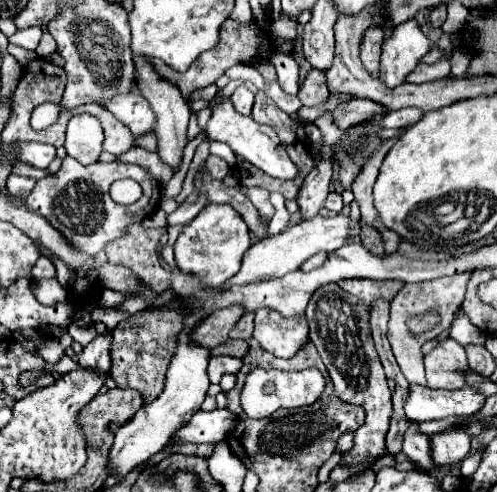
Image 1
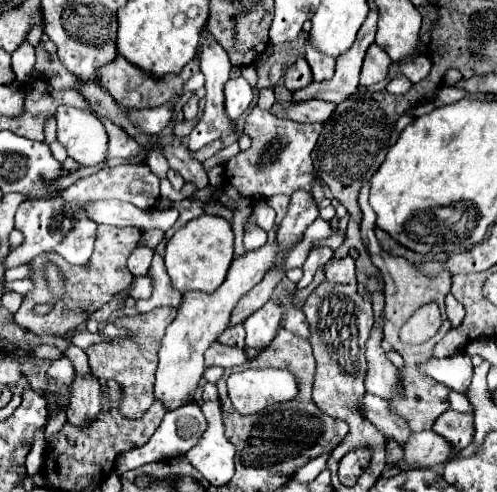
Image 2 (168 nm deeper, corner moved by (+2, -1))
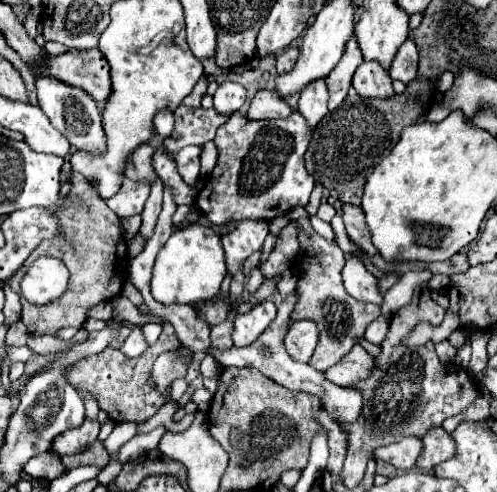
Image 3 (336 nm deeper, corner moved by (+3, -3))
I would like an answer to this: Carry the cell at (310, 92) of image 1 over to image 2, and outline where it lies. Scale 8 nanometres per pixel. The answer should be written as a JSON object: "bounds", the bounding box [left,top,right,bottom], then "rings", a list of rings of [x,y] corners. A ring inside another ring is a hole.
{"bounds":[285,58,311,90],"rings":[[[301,58],[297,60],[295,64],[291,64],[285,72],[285,86],[289,90],[299,90],[299,88],[305,88],[305,84],[311,84],[309,82],[309,64]]]}

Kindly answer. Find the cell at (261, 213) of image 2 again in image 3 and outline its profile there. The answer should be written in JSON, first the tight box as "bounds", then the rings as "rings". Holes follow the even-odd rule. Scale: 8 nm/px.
{"bounds":[222,220,268,274],"rings":[[[238,220],[236,228],[222,236],[222,246],[226,252],[226,268],[230,274],[236,274],[242,260],[246,260],[252,252],[260,250],[264,238],[268,234],[266,220]]]}

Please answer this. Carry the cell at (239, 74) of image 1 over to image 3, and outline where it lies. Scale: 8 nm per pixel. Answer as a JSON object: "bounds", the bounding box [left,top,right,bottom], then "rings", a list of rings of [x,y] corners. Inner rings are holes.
{"bounds":[154,108,174,138],"rings":[[[162,108],[162,110],[154,116],[154,130],[156,130],[162,138],[166,138],[166,136],[170,136],[172,128],[174,128],[174,114],[172,114],[168,108]]]}

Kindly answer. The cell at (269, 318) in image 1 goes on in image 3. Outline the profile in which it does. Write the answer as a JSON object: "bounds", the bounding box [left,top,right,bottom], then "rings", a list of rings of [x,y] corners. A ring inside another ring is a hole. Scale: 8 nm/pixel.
{"bounds":[234,300,276,346],"rings":[[[266,300],[258,306],[254,306],[246,314],[238,314],[234,318],[234,346],[248,346],[252,340],[256,340],[276,318],[276,306]]]}

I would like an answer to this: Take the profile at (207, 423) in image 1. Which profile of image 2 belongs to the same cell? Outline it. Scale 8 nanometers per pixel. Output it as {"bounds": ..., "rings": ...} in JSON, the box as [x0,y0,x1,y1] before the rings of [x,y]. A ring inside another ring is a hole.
{"bounds":[115,402,205,474],"rings":[[[189,402],[189,404],[175,408],[175,410],[169,410],[145,446],[133,448],[133,450],[129,450],[117,458],[115,472],[125,474],[125,472],[139,468],[143,464],[149,464],[149,462],[157,462],[157,460],[171,458],[171,456],[181,456],[181,454],[185,454],[185,450],[193,448],[199,442],[203,432],[205,432],[205,416],[201,414],[201,408],[195,402]]]}

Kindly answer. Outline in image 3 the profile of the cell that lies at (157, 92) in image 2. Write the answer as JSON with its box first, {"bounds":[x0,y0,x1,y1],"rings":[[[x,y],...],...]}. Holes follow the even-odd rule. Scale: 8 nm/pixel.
{"bounds":[48,50,112,106],"rings":[[[94,50],[84,52],[64,52],[60,56],[48,58],[48,76],[56,76],[66,84],[84,88],[100,106],[112,96],[110,68],[104,60],[104,54]]]}

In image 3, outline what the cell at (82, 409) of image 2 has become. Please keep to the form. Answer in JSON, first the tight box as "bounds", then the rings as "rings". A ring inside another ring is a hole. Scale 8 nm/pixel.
{"bounds":[54,418,100,454],"rings":[[[84,418],[84,424],[56,436],[54,440],[54,452],[56,454],[74,454],[74,452],[80,452],[84,448],[88,448],[96,438],[98,438],[98,432],[100,432],[100,422],[98,420],[90,420],[90,418]]]}

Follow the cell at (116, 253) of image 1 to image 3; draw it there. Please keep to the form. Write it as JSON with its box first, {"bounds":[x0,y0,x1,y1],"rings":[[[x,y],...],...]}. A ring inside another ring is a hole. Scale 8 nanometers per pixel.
{"bounds":[8,172,128,334],"rings":[[[72,172],[70,194],[84,198],[86,206],[80,206],[80,208],[72,206],[68,210],[56,212],[66,236],[56,238],[56,240],[46,240],[44,244],[40,244],[32,252],[32,256],[28,256],[26,264],[8,280],[10,288],[14,292],[20,292],[20,282],[22,282],[28,266],[38,256],[54,256],[54,258],[62,260],[66,264],[66,268],[70,270],[68,290],[60,300],[50,302],[46,306],[32,306],[30,302],[26,302],[22,298],[22,322],[26,324],[30,334],[56,334],[58,330],[68,328],[68,326],[82,328],[88,310],[100,302],[108,302],[114,296],[118,296],[122,290],[122,284],[128,278],[126,242],[124,242],[122,230],[120,230],[120,218],[104,204],[104,200],[94,190],[88,188],[86,178],[82,174]]]}

